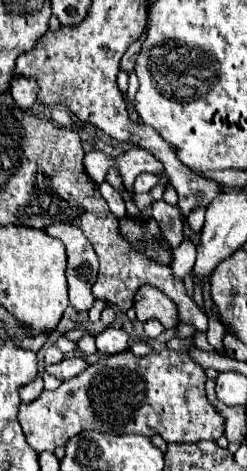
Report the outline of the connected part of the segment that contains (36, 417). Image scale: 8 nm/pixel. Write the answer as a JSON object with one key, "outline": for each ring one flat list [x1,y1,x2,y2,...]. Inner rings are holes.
{"outline":[[125,351,113,357,101,357,93,363,85,373,61,383,55,391,43,391,39,399,31,403,21,403,19,407,19,423,27,437,27,443,37,451,53,451,55,447,63,447,69,437,81,431,101,431,101,433,137,433,145,437,161,435,167,443,197,443,211,439,215,441,223,435,223,417,213,409,205,395,205,371,191,361,185,351,153,351,147,357,135,357]]}

